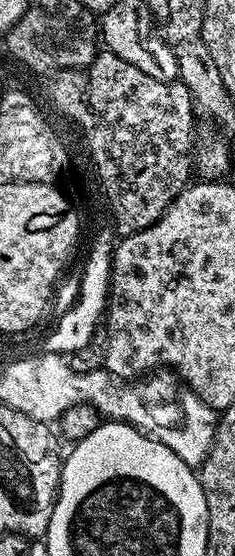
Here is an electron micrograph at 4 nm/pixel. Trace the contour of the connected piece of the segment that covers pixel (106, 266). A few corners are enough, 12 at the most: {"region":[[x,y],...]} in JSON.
{"region":[[117,232],[93,236],[77,300],[43,345],[55,355],[92,343],[110,293]]}

